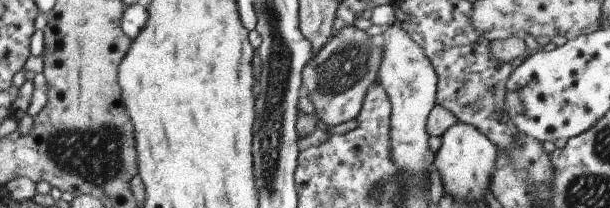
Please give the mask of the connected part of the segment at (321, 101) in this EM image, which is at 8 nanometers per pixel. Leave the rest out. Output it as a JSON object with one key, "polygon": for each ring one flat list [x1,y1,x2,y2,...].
{"polygon":[[354,25,341,27,302,68,301,84,307,95,305,105,316,126,328,130,356,119,366,88,376,82,379,70,381,47,372,45,370,38]]}

